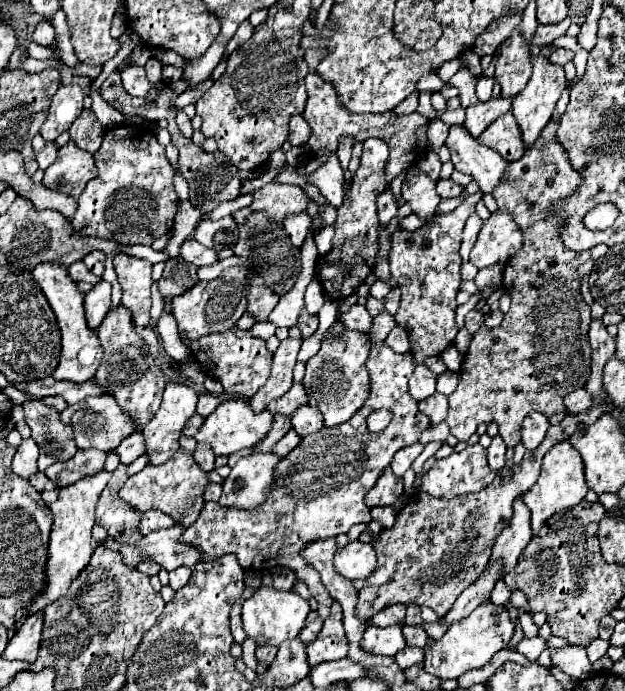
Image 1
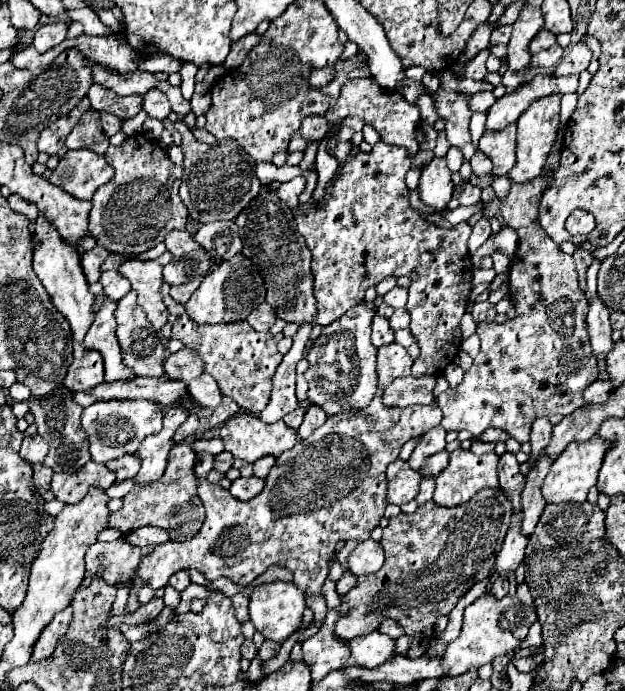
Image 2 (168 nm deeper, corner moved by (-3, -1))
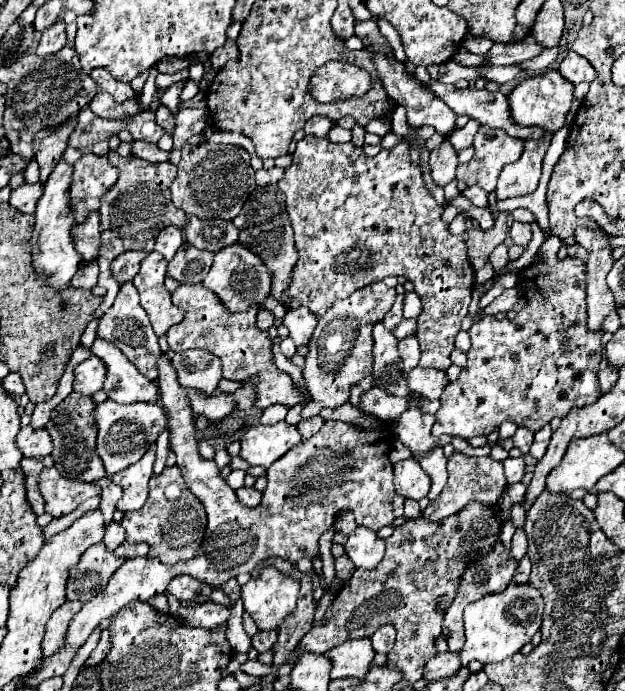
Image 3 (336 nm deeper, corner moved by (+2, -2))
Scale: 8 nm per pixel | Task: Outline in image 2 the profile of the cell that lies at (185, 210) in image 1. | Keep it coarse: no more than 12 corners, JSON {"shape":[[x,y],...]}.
{"shape":[[171,252],[117,268],[155,330],[169,316],[159,288]]}

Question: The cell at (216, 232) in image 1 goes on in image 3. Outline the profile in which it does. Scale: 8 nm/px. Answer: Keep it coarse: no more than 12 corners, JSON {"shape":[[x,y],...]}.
{"shape":[[190,217],[184,239],[198,249],[218,253],[238,241],[232,221]]}

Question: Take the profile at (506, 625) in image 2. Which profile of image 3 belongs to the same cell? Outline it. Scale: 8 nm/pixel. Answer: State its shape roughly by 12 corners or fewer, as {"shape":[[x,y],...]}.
{"shape":[[514,583],[464,609],[472,659],[500,663],[532,641],[544,601]]}

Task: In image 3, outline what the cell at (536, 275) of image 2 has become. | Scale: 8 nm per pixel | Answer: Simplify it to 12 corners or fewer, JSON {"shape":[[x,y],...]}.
{"shape":[[542,243],[514,319],[470,329],[436,437],[532,431],[600,397],[586,265]]}

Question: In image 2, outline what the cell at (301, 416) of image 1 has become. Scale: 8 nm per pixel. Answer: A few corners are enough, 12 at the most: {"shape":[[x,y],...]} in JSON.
{"shape":[[309,406],[305,420],[297,430],[307,438],[315,428],[323,426],[327,416],[321,408]]}

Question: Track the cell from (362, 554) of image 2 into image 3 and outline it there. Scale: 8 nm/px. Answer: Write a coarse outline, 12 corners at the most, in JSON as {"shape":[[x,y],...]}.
{"shape":[[356,527],[344,549],[356,567],[374,569],[384,557],[384,539]]}

